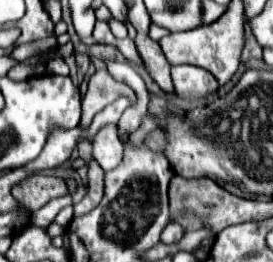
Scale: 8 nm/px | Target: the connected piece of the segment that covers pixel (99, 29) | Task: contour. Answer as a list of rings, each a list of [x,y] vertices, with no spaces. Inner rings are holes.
[[[98,20],[94,26],[94,40],[96,42],[116,42],[116,38],[110,34],[110,26],[104,20]]]

